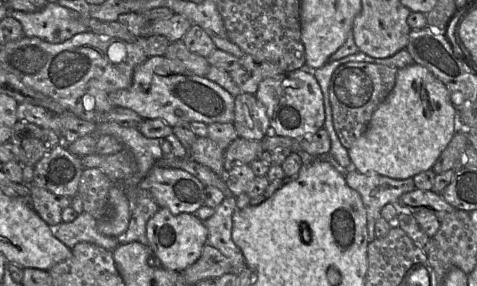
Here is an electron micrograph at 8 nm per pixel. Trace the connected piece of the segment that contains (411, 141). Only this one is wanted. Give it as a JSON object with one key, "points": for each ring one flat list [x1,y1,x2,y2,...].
{"points":[[413,63,398,69,394,88,372,115,367,129,348,149,352,169,362,174,378,174,396,180,413,178,432,169,452,137,460,131,459,116,446,86,428,69]]}

